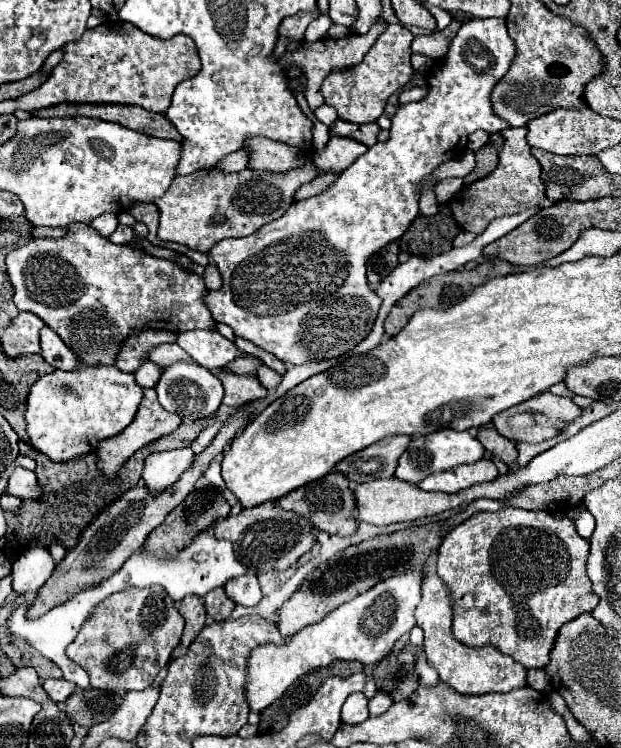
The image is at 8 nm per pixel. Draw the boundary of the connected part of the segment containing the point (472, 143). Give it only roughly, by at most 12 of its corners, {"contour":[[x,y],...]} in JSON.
{"contour":[[477,130],[469,136],[467,147],[476,152],[488,142],[490,134]]}

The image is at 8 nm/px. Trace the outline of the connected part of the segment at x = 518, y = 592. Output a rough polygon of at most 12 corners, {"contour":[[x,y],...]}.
{"contour":[[473,514],[439,546],[453,636],[525,668],[599,602],[565,514]]}

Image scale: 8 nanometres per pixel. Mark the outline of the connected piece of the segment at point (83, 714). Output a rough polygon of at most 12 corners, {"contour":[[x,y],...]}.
{"contour":[[79,690],[65,700],[65,712],[91,728],[107,720],[123,700],[117,692]]}

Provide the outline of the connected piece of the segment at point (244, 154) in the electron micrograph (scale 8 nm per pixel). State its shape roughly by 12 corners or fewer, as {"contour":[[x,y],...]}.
{"contour":[[249,148],[225,156],[217,168],[241,172],[249,164]]}

